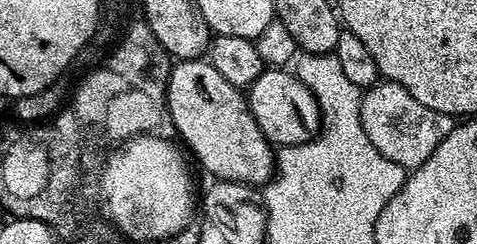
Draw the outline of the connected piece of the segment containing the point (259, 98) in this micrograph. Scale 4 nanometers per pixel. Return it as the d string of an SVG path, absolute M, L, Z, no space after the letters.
M265 69L259 76L259 80L255 80L255 84L249 87L247 101L249 111L255 116L255 124L259 124L263 136L274 147L298 146L321 133L321 109L315 100L315 96L300 82L296 73L290 72L288 69Z

